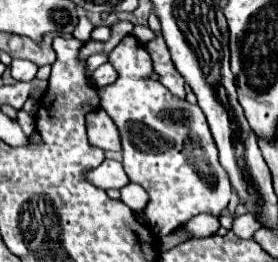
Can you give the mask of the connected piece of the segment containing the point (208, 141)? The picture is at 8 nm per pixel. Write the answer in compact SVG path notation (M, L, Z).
M128 34L124 36L118 46L108 54L108 62L118 72L116 82L98 88L100 96L100 108L114 120L114 124L120 130L122 138L122 152L124 152L124 170L130 178L130 182L140 184L150 200L144 208L144 218L150 222L152 232L156 236L166 236L174 228L186 224L196 214L212 214L220 216L220 212L228 206L232 186L228 184L228 176L224 176L224 168L220 168L216 144L212 144L212 134L208 132L208 122L204 120L204 114L198 106L192 106L186 100L176 98L168 92L166 86L162 86L158 80L152 80L152 58L148 56L148 50L144 44Z

